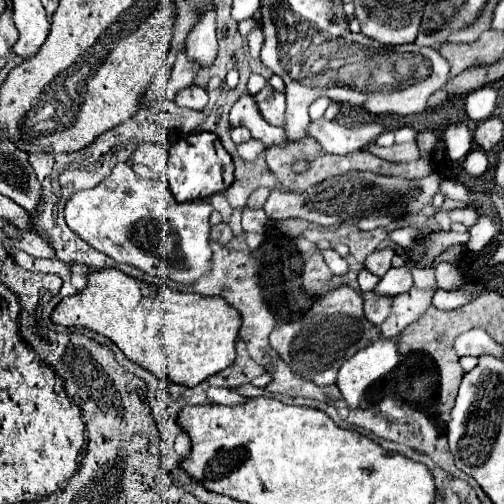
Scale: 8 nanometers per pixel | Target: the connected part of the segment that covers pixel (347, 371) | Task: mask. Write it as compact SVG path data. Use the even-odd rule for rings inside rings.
M378 338L364 350L356 352L350 360L346 360L338 370L336 384L348 406L356 408L364 398L364 390L374 380L396 368L398 362L400 352L396 338Z

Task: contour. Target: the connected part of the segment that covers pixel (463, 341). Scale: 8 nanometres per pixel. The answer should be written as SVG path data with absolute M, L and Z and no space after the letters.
M482 328L476 330L468 330L455 339L453 349L458 356L480 356L480 352L490 352L490 354L498 354L502 352L502 346L496 344Z

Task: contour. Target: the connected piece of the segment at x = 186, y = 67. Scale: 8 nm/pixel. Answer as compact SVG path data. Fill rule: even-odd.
M178 50L176 54L176 62L172 66L172 76L168 80L168 88L174 88L174 94L186 86L192 86L194 84L194 64L186 58L184 52Z

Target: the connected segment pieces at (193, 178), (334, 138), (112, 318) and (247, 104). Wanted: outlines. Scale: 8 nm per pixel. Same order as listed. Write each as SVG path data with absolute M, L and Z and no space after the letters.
M194 132L188 136L174 136L168 156L168 182L176 200L208 198L210 194L226 190L234 180L234 164L230 154L212 132Z
M320 118L320 120L312 122L312 138L316 138L322 144L324 152L348 154L348 152L362 150L374 142L384 132L384 129L382 120L346 128L338 122L326 122Z
M116 268L94 270L88 276L88 286L76 296L64 298L52 312L52 322L62 326L84 326L110 338L132 362L152 372L164 382L176 382L182 386L196 386L202 380L222 372L236 360L236 338L242 318L236 308L232 308L220 296L184 294L172 288L152 286L148 282L126 276Z
M250 92L242 94L240 100L232 106L230 110L230 124L232 126L244 126L252 132L252 138L262 140L264 146L274 146L274 144L288 144L290 140L286 138L282 128L270 126L262 116L260 110L256 108L256 100Z

